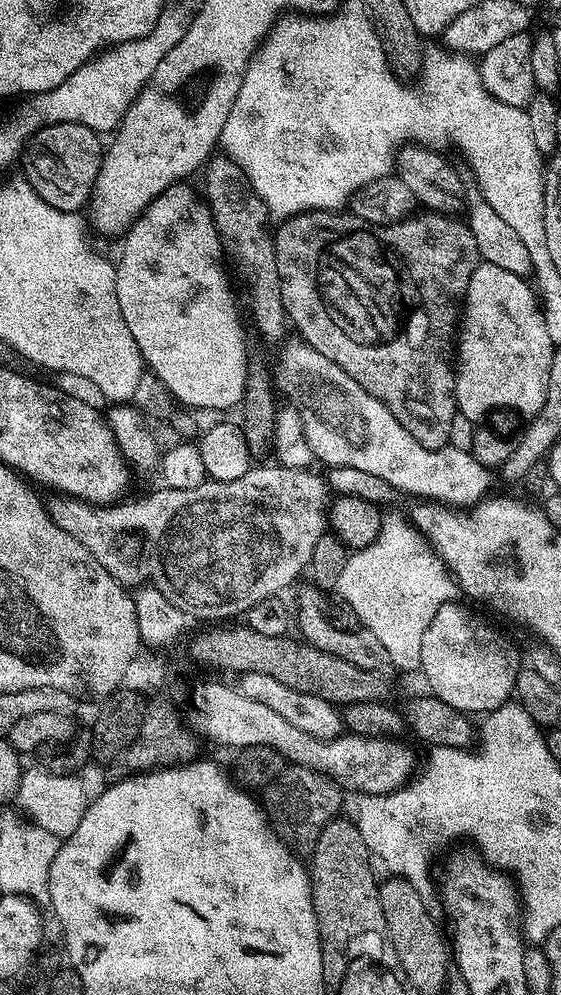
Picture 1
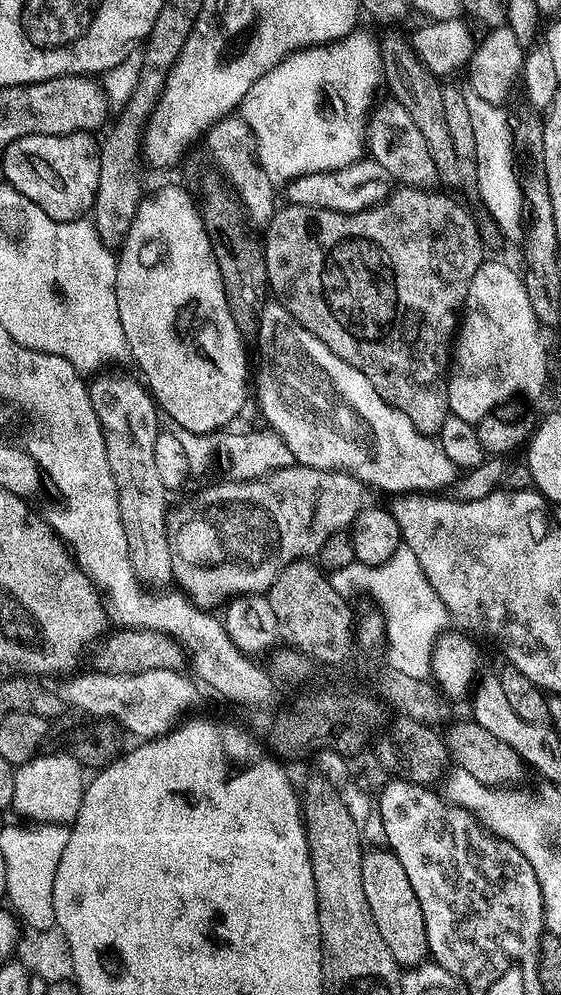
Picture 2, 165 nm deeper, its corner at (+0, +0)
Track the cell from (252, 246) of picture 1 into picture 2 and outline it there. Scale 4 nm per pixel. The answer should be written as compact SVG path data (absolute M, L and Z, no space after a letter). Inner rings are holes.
M239 114L224 116L221 120L214 122L212 127L208 129L207 140L207 155L212 163L220 169L220 173L231 185L233 192L244 203L245 213L257 225L259 225L258 223L260 223L260 226L267 225L272 218L272 213L278 207L278 201L276 201L278 188L270 178L270 174L266 174L266 170L260 164L260 158L256 151L256 139L248 123Z

